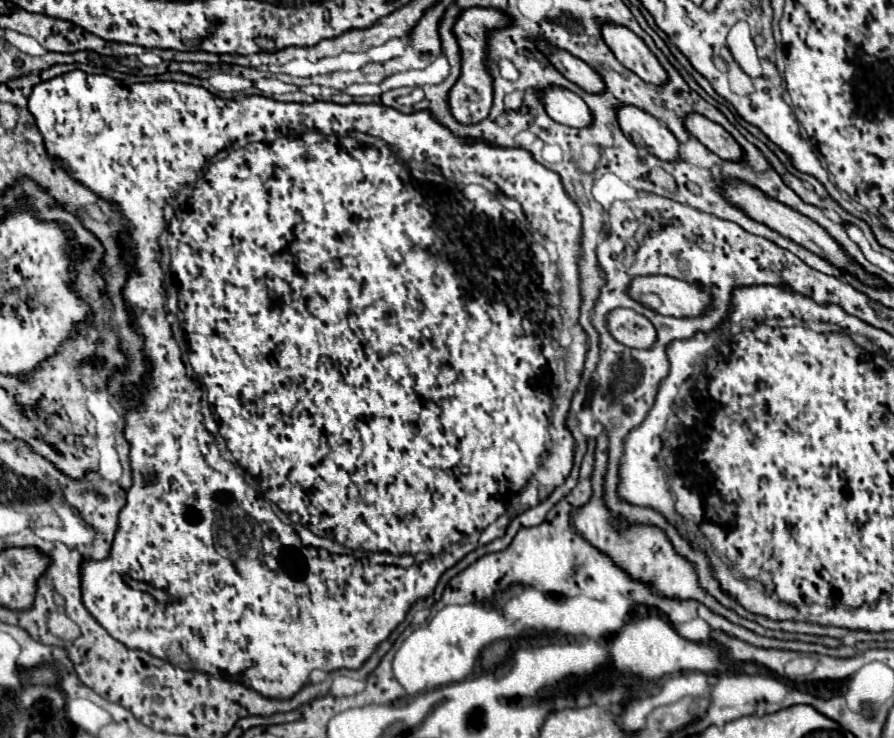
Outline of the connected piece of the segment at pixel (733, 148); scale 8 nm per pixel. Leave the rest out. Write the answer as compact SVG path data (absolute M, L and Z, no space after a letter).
M690 114L686 118L686 128L692 136L696 136L710 152L720 156L722 160L740 162L744 158L744 150L740 148L740 144L720 124L714 124L712 120L700 114Z

